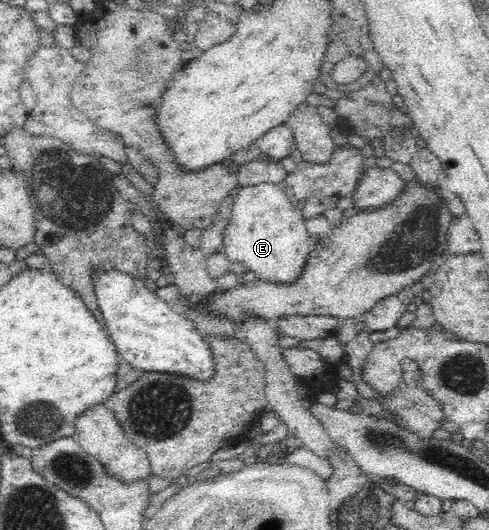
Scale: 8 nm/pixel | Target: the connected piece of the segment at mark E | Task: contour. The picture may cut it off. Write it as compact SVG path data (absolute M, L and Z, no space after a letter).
M280 184L243 186L234 196L229 222L223 231L224 254L231 262L242 261L257 278L275 284L292 283L302 273L314 246L305 220Z

